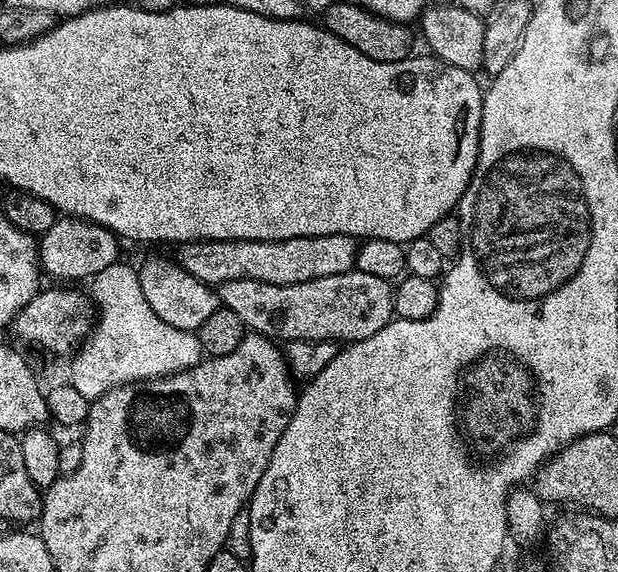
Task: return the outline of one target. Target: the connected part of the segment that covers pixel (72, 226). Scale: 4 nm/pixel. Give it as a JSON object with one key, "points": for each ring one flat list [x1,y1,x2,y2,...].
{"points":[[59,216,40,235,38,241,38,263,43,274,55,277,58,283,82,283,85,279,92,279,104,267,112,267,119,260,119,238,112,231,100,227,83,217]]}

